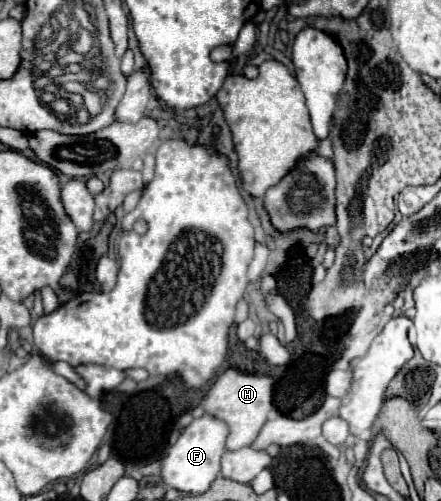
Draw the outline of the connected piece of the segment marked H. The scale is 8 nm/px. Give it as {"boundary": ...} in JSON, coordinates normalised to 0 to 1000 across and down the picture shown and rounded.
{"boundary":[[[522,733],[476,772],[472,788],[458,800],[458,812],[467,824],[517,844],[522,864],[512,876],[512,892],[522,900],[567,888],[567,880],[576,880],[576,872],[585,868],[585,856],[594,856],[594,848],[603,844],[603,828],[617,816],[617,764],[621,756],[608,749],[553,745]]]}

